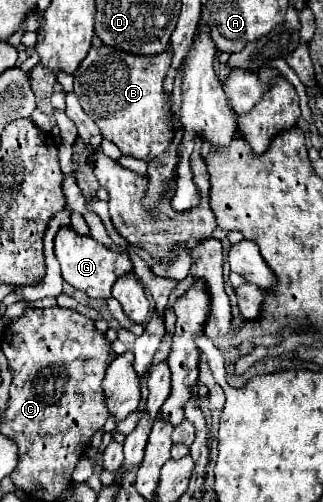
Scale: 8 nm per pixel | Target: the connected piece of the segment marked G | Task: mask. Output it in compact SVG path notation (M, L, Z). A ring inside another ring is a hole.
M63 228L55 236L55 256L61 264L61 274L67 284L75 290L85 292L89 298L103 298L111 296L113 284L123 278L125 274L133 272L133 264L127 254L115 254L91 236L77 236L71 228Z

